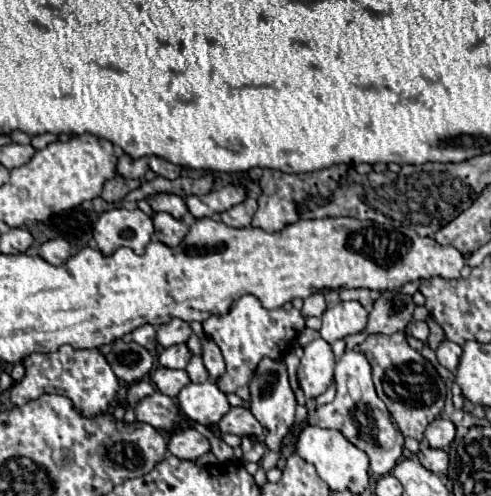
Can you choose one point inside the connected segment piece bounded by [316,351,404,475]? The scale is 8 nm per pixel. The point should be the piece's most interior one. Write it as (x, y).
(363, 419)

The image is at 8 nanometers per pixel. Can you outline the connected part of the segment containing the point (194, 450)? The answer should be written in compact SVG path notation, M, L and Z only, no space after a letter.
M186 429L186 431L178 431L168 439L168 451L172 455L176 455L178 459L190 459L196 461L200 455L210 451L210 443L208 439L198 433L196 429Z

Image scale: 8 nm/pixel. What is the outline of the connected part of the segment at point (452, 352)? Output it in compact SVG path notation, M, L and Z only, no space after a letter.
M442 341L436 349L436 355L438 355L438 361L450 369L452 373L456 373L456 367L458 367L458 361L460 361L460 355L462 355L462 347L452 343L452 341Z

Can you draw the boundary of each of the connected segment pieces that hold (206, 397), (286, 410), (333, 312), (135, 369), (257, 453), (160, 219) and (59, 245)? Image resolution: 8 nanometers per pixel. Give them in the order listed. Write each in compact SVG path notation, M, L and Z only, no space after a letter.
M214 381L190 383L178 393L176 399L180 403L180 409L200 425L218 423L230 409L226 395L218 389Z
M264 357L258 363L258 367L250 379L250 411L268 429L266 447L270 451L278 451L282 437L286 435L286 431L294 423L294 415L296 415L296 397L290 387L290 381L288 381L288 371L286 371L284 359Z
M340 301L324 311L320 337L334 343L348 335L360 333L366 327L366 315L368 311L358 301Z
M114 341L112 351L106 355L110 367L118 375L118 379L126 383L134 383L144 379L144 375L152 369L152 355L134 341Z
M242 437L242 461L248 463L248 461L256 461L260 463L262 455L266 453L266 447L262 443L258 443L254 437Z
M155 213L152 219L155 228L155 238L160 243L168 245L168 247L180 245L180 241L188 233L188 225L184 221L174 219L170 213Z
M50 239L40 247L38 255L50 265L62 265L70 257L70 245L66 239Z

